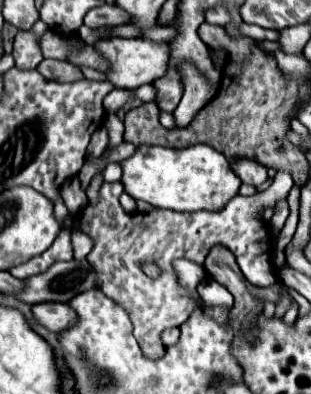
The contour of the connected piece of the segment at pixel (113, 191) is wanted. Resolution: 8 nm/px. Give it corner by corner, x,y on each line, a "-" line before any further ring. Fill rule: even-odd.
278,170
272,186
254,196
234,196
222,210
218,212
172,212
172,210
152,210
148,214
126,214
118,202
124,188
120,182
104,182
98,192
98,202
88,204
76,218
74,228
88,234
94,240
94,248
87,256
88,262
94,266
98,282
96,287
104,290
114,302
124,306
134,324
134,338
138,340
142,352
150,358
160,358
164,354
164,346
160,342
160,332
166,328
180,326
190,318
196,310
198,300
190,296
190,292
178,282
178,274
172,266
176,258
188,258
198,264
204,262
208,250
216,244
230,248
236,256
236,262
246,276
246,280
254,286
274,286
278,282
272,256
266,254
264,266
264,244
270,248
270,232
266,222
260,218
260,210
274,206
280,198
286,198
294,180
286,170
-
140,262
156,262
164,270
164,278
148,278
140,270

